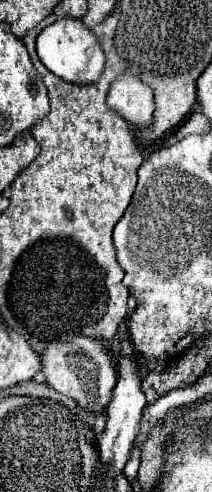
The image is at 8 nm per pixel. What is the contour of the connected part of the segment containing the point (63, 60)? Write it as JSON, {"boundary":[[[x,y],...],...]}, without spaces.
{"boundary":[[[63,17],[57,19],[53,25],[45,27],[39,37],[37,37],[37,55],[41,63],[55,73],[57,77],[69,81],[69,83],[95,83],[101,77],[103,65],[105,65],[105,55],[103,49],[97,41],[97,37],[83,25],[79,19]]]}

